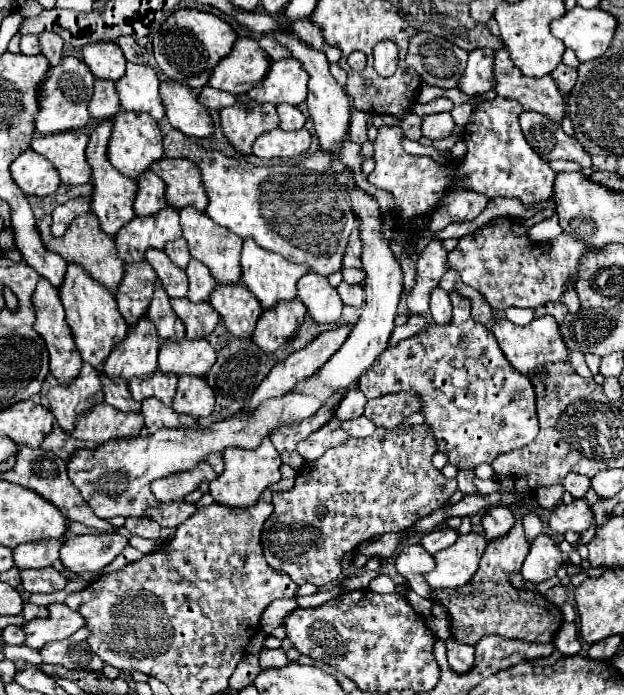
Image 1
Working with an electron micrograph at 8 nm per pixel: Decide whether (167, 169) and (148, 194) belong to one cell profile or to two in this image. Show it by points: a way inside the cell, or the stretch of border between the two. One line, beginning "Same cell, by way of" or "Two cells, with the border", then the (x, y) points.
Two cells, with the border (152, 169), (152, 171), (155, 171), (161, 177), (161, 180), (166, 184), (165, 198), (168, 202), (168, 206)

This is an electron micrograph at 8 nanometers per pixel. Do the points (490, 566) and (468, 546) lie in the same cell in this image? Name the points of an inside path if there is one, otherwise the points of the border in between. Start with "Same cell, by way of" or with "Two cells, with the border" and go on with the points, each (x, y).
Two cells, with the border (430, 589), (461, 589), (463, 586), (468, 585), (469, 580), (477, 573), (482, 555), (485, 553), (490, 541)

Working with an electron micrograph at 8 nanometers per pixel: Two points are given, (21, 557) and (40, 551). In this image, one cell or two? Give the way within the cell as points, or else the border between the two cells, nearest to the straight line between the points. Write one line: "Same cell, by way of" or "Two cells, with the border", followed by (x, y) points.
Same cell, by way of (31, 555)

